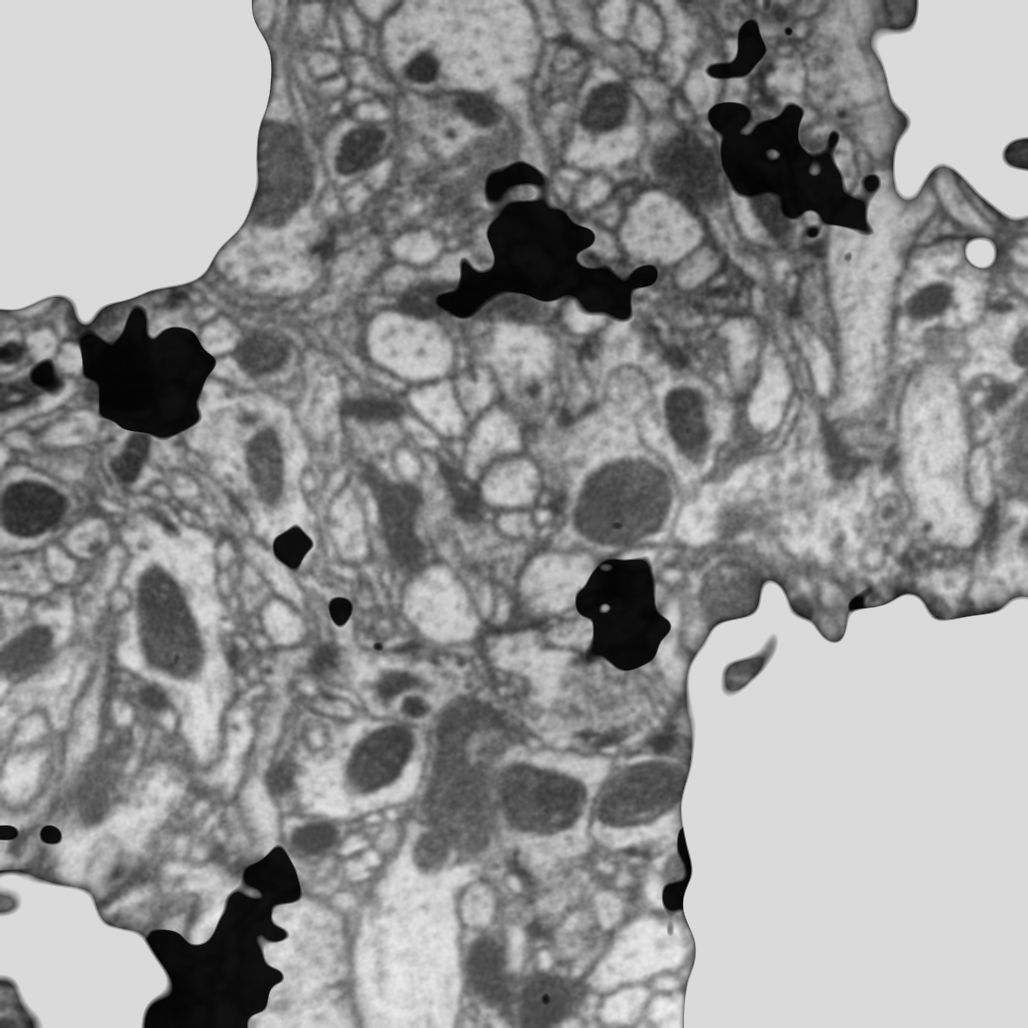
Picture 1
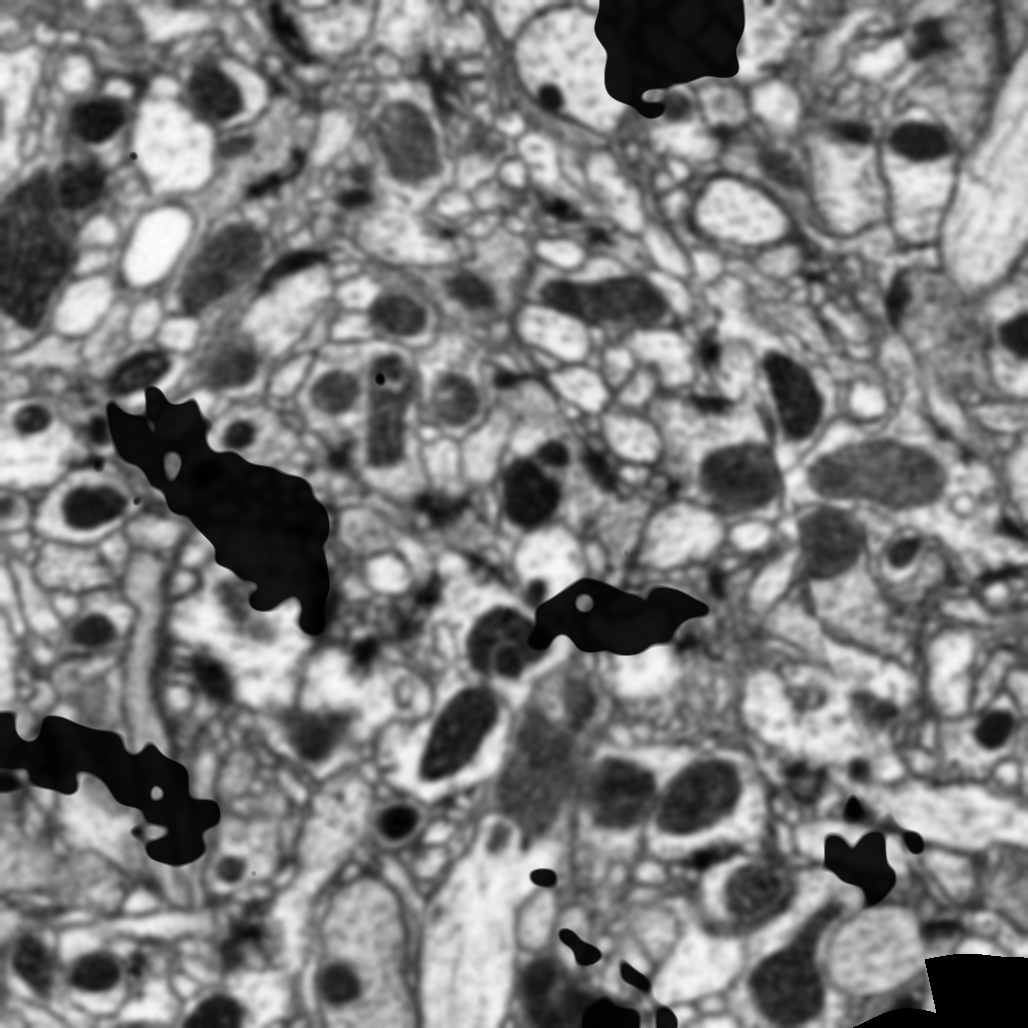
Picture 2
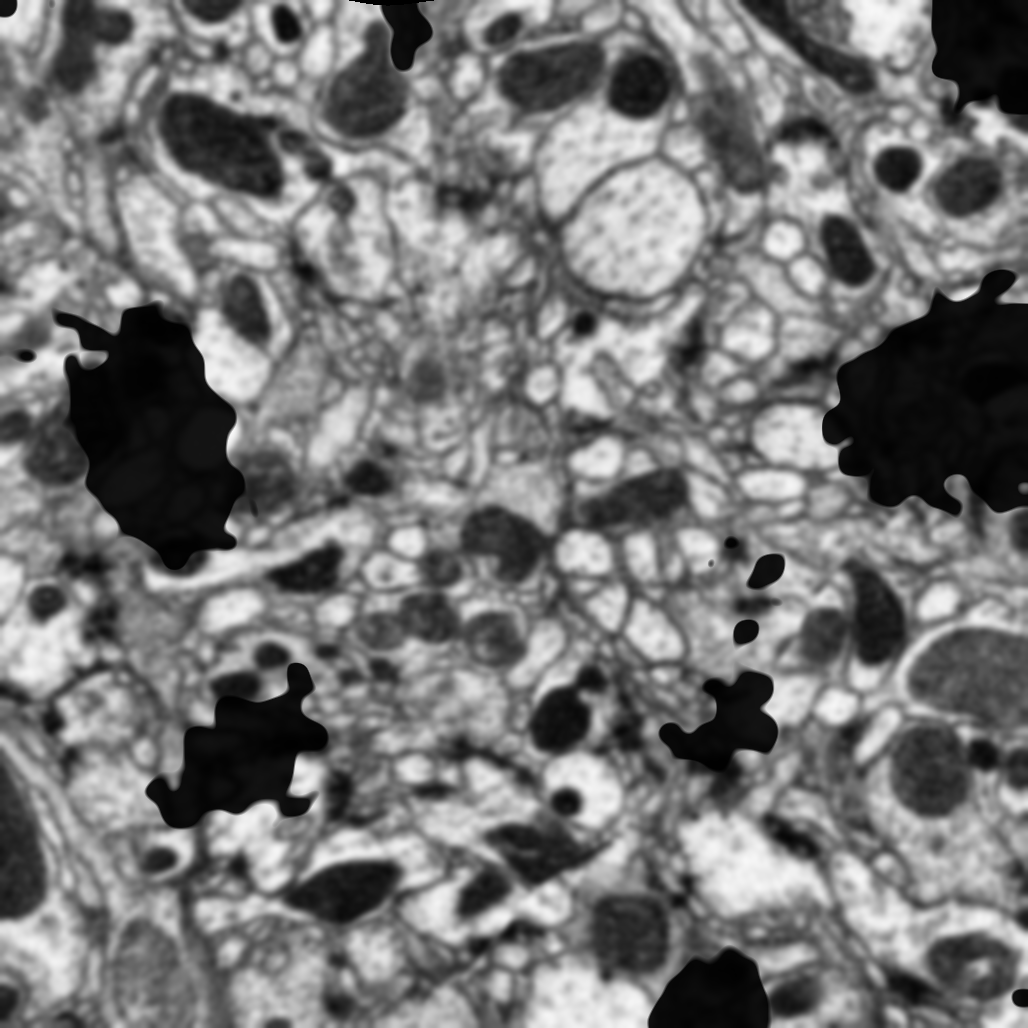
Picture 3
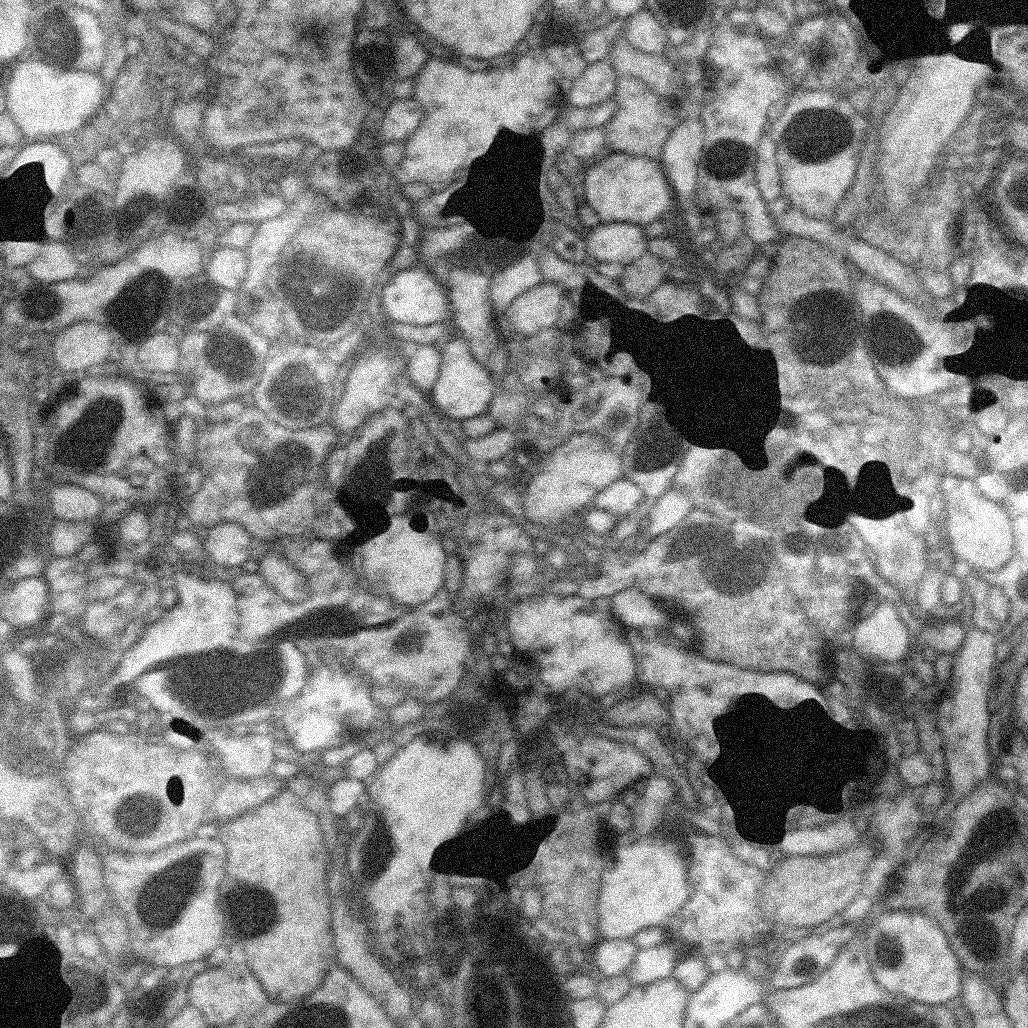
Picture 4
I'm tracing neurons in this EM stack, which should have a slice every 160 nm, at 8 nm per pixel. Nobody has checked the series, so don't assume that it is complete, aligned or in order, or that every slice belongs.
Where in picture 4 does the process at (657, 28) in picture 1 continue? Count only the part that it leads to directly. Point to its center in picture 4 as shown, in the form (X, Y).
(643, 32)

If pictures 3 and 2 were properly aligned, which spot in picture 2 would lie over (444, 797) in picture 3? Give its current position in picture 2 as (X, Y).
(423, 604)

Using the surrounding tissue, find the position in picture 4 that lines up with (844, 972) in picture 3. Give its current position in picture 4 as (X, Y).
(651, 732)

